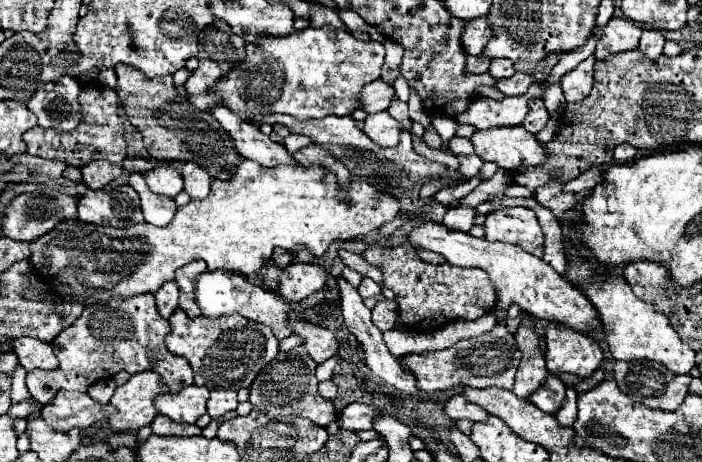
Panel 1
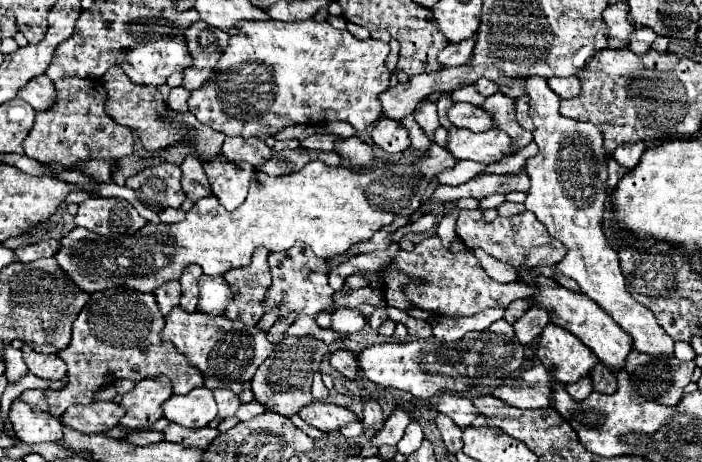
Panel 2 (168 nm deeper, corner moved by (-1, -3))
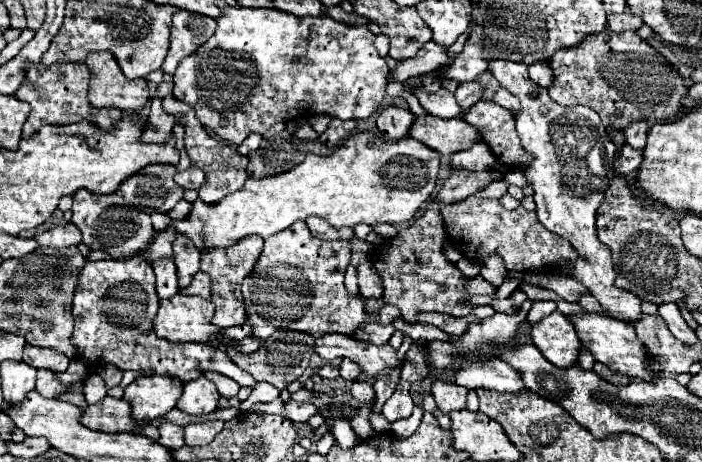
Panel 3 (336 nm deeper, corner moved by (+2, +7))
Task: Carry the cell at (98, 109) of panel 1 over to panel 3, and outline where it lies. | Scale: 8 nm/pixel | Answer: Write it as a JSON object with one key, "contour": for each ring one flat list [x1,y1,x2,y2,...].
{"contour":[[58,62,52,66,28,64,24,82,14,94,18,100,24,100,32,106,32,112,24,124,22,136,28,138,46,124,72,124,72,122,80,122,80,120,88,120,88,122,100,126,102,130,112,130,112,124,116,120,120,120,122,110,92,108,88,102,88,82,90,82,90,72,82,62]]}

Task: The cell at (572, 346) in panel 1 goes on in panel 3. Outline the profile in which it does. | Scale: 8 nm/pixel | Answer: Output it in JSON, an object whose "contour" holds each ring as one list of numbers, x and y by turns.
{"contour":[[554,310,550,316,544,316,536,324,532,324,532,342,544,354,548,362,558,368,572,366,580,352,580,340,572,322]]}

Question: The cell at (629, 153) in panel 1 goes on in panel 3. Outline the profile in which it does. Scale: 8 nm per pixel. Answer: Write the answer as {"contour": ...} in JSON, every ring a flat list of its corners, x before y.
{"contour":[[638,120,638,122,632,122,630,126,624,128,624,134,626,134,626,144,642,150,646,146,646,132,648,132,648,122,646,120]]}

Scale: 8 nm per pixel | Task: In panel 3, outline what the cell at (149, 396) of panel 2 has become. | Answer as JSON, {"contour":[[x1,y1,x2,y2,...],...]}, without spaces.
{"contour":[[144,376,124,388,124,400,132,404,138,422,150,422,170,412,182,394,182,382,170,376]]}

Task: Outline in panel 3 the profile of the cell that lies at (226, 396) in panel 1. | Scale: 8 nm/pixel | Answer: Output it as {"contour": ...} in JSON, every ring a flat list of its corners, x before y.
{"contour":[[208,372,206,378,208,378,210,382,216,382,218,392,220,392,220,396,224,396,224,398,234,398,234,396,238,394,238,390,240,390,240,386,238,386,234,380,230,380,230,378,226,378,226,376,218,374,218,372]]}

